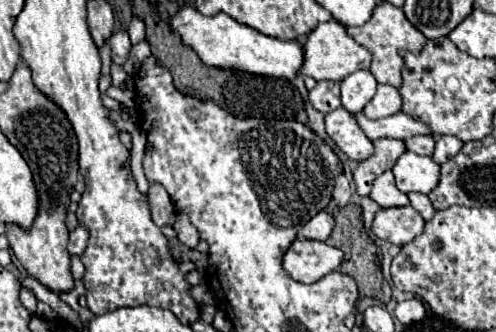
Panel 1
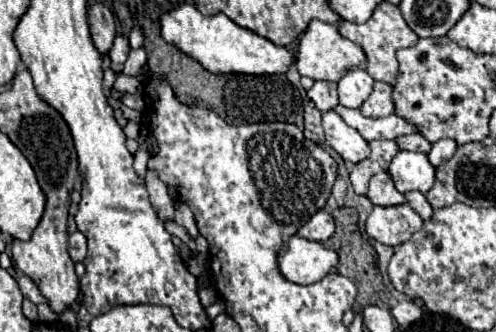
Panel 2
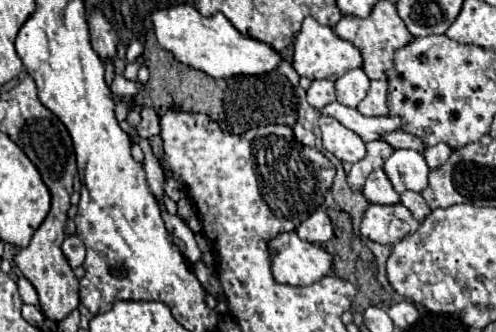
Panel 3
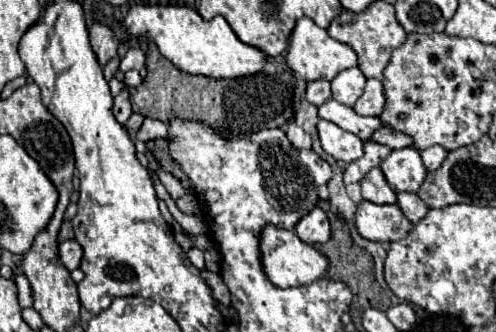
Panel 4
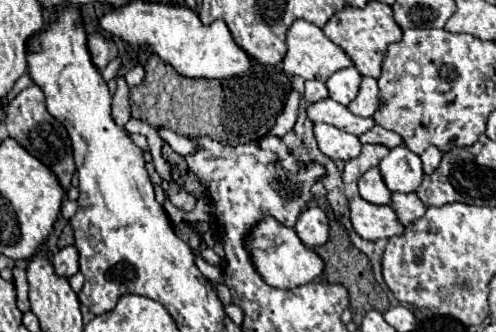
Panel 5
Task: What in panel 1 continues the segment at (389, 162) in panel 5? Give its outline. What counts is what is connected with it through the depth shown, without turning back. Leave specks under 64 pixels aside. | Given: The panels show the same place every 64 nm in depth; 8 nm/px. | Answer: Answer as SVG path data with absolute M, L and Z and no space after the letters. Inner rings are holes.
M404 152L394 168L396 186L400 192L420 192L430 194L436 188L440 178L440 166L430 156L420 156L414 152Z

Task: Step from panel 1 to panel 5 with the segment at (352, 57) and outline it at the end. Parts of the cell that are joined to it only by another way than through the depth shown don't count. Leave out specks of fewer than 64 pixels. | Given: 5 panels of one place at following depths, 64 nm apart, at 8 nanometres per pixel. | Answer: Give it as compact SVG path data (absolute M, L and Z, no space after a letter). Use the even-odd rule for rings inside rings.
M296 20L290 26L290 30L286 34L286 46L288 46L288 52L282 60L282 68L284 68L286 76L302 76L304 80L314 80L314 78L328 80L334 72L352 66L352 60L344 54L344 50L340 46L336 46L334 42L330 42L318 26L306 22L306 20Z

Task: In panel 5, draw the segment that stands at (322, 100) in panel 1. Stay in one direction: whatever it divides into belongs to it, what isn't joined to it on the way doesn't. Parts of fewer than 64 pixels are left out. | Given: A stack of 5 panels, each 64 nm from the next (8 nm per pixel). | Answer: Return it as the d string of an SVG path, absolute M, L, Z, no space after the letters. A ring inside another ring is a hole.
M308 80L306 82L306 90L304 90L304 98L308 102L318 102L322 98L328 96L328 90L326 90L326 84L322 80Z

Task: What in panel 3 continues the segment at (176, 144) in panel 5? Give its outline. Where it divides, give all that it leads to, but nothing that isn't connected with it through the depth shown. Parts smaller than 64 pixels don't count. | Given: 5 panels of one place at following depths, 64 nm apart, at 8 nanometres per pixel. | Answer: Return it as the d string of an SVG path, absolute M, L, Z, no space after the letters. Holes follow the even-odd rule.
M142 110L142 122L136 128L140 138L152 138L160 134L160 118L154 110Z

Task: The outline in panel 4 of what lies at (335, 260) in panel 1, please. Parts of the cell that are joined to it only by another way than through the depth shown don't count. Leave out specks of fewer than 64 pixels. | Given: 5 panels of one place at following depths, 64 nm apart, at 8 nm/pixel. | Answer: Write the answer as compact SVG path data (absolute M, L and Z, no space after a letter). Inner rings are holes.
M272 224L264 226L260 232L260 254L262 254L262 268L268 280L278 288L312 284L314 280L322 278L328 268L328 260L314 246L302 242L292 230L276 228Z

